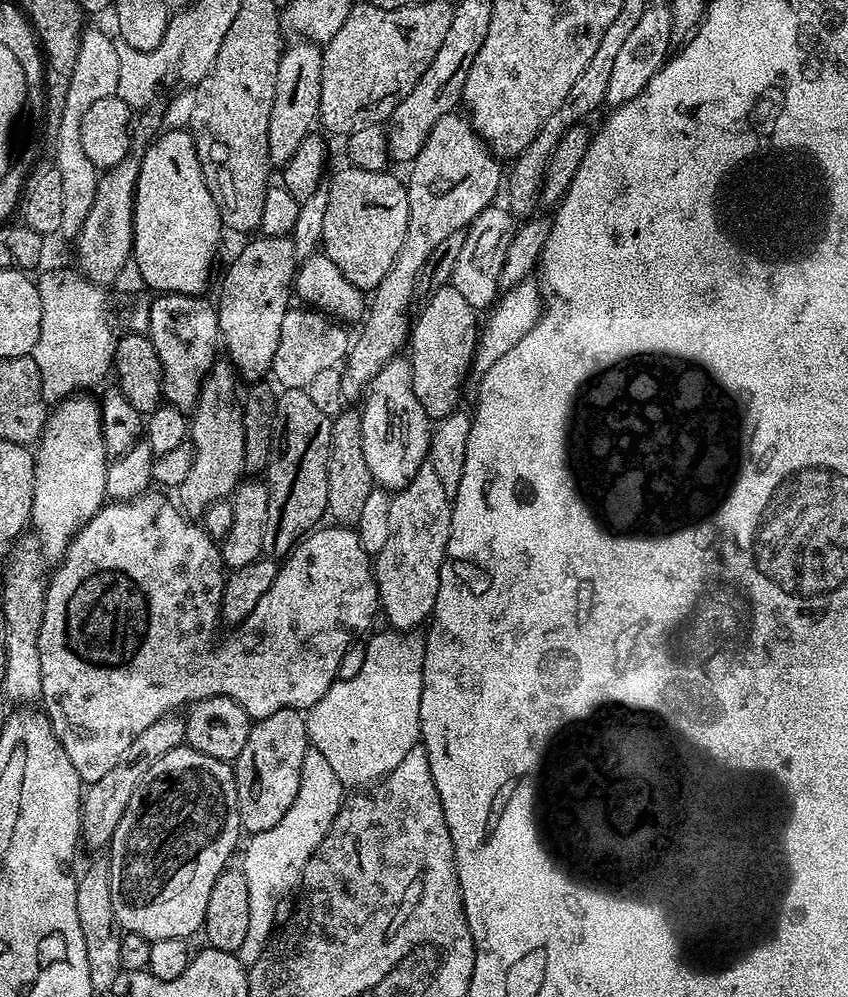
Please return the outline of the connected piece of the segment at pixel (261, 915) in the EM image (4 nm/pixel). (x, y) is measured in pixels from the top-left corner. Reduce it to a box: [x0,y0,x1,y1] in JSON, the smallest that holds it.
[235,747,346,968]

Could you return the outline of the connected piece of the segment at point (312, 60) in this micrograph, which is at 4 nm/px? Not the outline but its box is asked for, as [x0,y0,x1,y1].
[269,38,322,166]

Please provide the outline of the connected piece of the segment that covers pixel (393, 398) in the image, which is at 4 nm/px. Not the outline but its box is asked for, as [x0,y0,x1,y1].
[362,358,433,494]

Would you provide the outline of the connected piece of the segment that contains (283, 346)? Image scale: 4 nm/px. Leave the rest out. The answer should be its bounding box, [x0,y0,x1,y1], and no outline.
[270,306,350,389]

